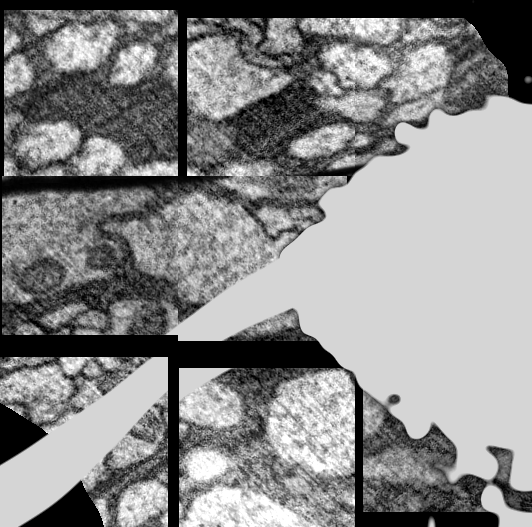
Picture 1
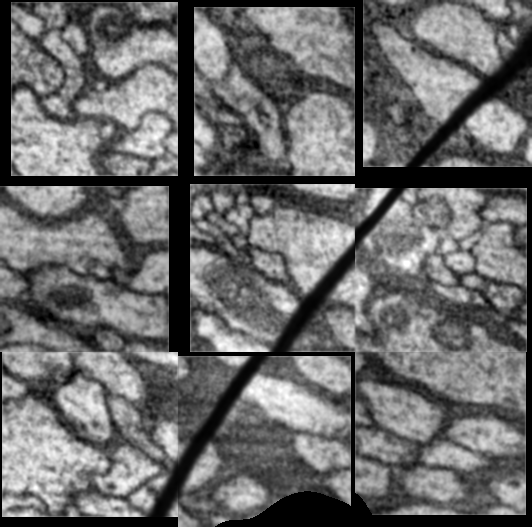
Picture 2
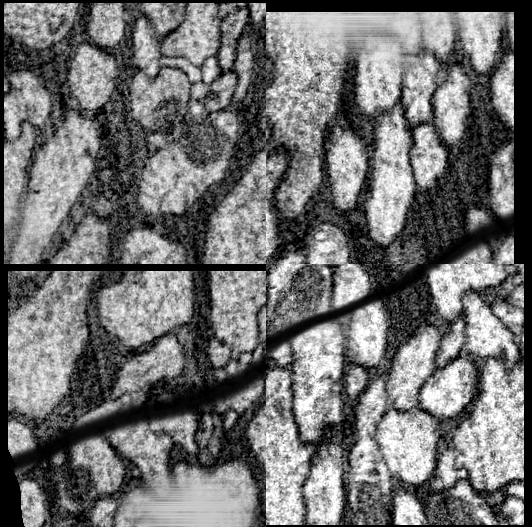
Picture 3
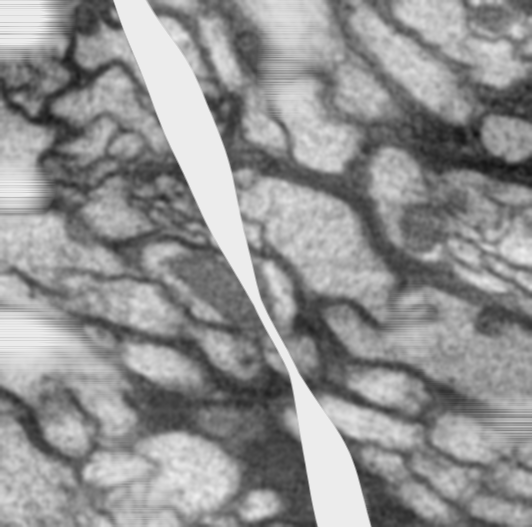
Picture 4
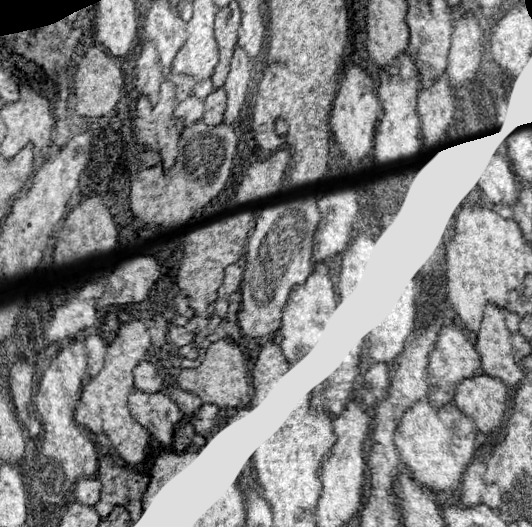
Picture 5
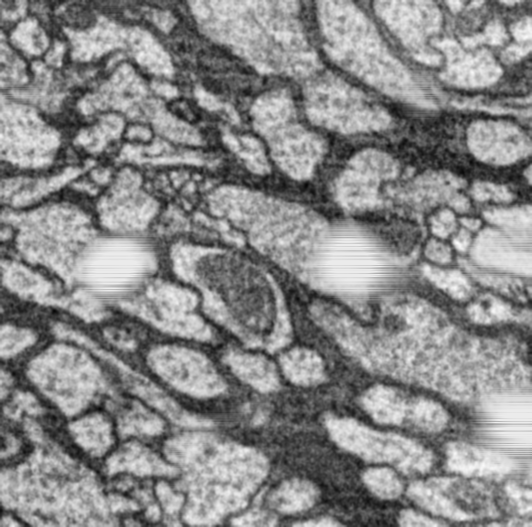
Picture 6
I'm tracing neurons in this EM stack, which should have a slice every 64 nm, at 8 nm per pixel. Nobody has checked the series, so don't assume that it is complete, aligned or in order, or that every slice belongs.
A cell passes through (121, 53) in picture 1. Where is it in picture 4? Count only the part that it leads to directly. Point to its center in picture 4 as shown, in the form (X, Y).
(263, 503)

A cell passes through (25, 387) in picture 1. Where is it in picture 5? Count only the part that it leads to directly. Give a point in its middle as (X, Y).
(200, 52)

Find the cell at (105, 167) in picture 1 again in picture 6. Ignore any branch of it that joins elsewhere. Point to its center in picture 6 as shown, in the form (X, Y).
(385, 485)

